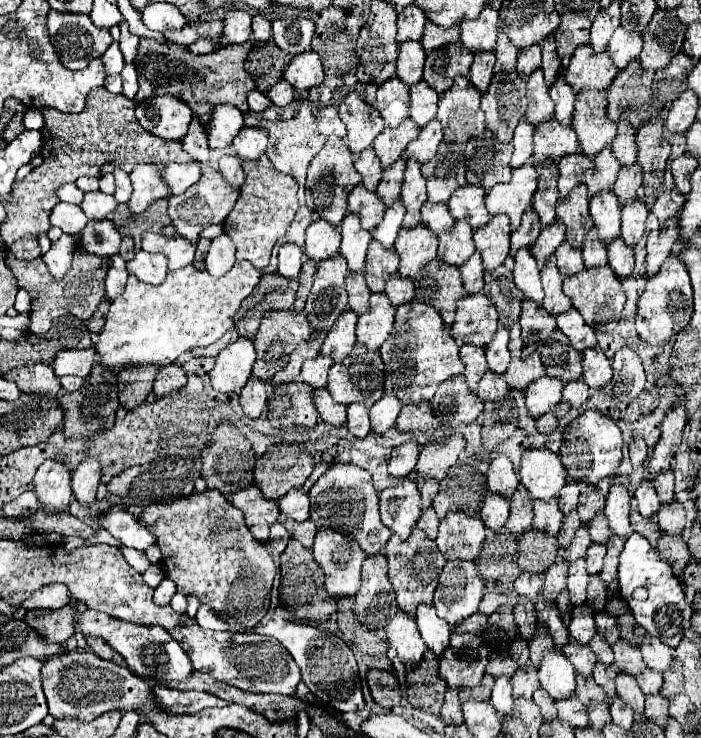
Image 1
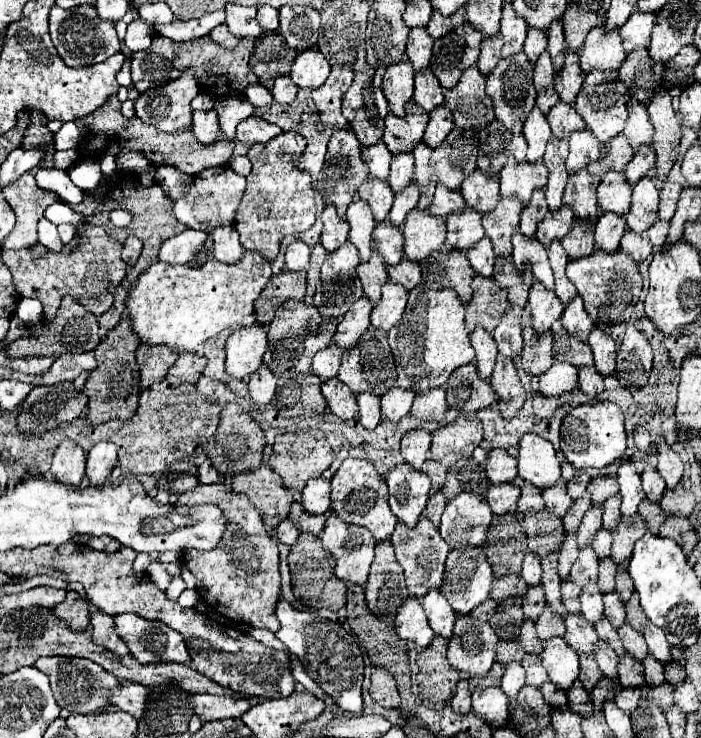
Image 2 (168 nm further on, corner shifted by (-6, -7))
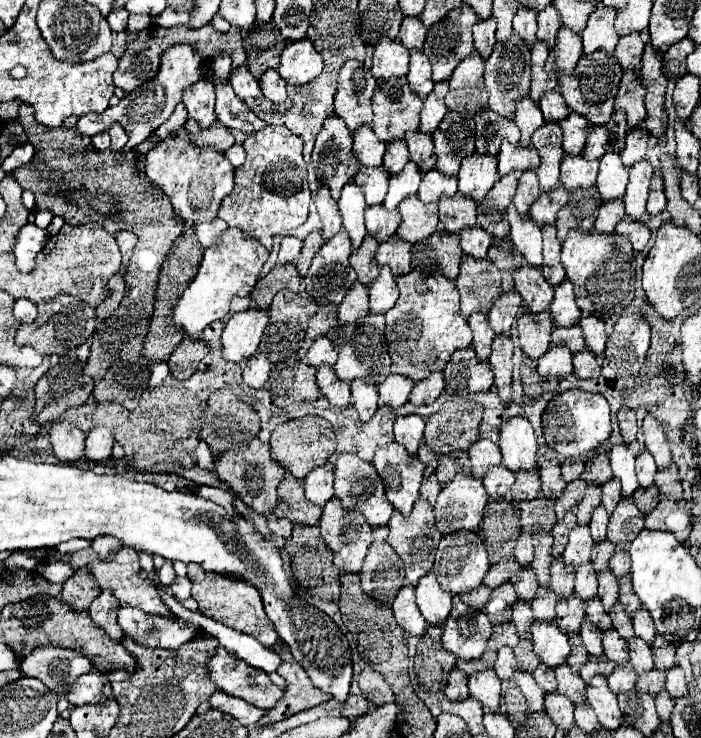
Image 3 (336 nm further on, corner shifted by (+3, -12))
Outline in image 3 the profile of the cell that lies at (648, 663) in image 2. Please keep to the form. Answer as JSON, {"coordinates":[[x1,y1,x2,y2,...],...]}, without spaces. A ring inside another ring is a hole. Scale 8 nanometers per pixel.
{"coordinates":[[637,638,631,640,629,648,631,648,631,664,633,664,637,676,651,672,655,666,653,656,651,656,651,648,643,640,637,640]]}

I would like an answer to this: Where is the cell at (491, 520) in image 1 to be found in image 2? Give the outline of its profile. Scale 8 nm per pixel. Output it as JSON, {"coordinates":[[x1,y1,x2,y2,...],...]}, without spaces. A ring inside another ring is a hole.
{"coordinates":[[500,483,500,485,492,485,486,493,488,505,492,507,492,513,496,515,504,515,510,513,516,505,520,497,520,487,516,483]]}

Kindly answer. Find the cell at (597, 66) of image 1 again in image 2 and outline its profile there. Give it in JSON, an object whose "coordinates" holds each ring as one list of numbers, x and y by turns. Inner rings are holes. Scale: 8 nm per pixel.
{"coordinates":[[594,27,580,51,580,67,584,73,590,73,592,69,598,71,620,69,624,59,626,53,622,47,620,33,606,31,604,27]]}

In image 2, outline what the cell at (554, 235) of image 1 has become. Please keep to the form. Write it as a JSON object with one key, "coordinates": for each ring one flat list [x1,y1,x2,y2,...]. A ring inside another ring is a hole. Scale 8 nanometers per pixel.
{"coordinates":[[562,205,558,211,548,211,544,215,544,219,538,223,536,237,548,247,552,239,558,239,558,241,564,239,572,229,572,223,574,223,574,211]]}

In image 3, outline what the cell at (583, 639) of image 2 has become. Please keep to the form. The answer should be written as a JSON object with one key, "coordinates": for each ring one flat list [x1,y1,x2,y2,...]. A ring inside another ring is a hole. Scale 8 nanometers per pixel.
{"coordinates":[[569,596,567,600,557,602,557,626,565,634,577,634,581,628,581,622,585,620,585,604,577,600,577,596]]}

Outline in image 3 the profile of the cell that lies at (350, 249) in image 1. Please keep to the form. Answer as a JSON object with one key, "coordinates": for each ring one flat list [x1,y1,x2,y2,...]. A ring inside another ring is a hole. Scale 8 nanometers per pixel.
{"coordinates":[[349,182,345,184,343,192,341,192,341,200,339,200,339,210,341,210,341,216,343,216,343,228,347,230,351,242,353,242,353,250,357,250,367,234,365,230,365,198,361,196,361,190]]}

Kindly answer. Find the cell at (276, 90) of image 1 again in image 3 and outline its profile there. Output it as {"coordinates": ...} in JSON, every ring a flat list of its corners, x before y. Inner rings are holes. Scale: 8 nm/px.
{"coordinates":[[277,70,265,72,265,76,259,80,259,84,261,84,261,90,263,90,263,96,265,98,269,98,275,104,285,102,285,98,287,98,285,86,287,84,285,84,285,80,281,80,281,76,279,76]]}

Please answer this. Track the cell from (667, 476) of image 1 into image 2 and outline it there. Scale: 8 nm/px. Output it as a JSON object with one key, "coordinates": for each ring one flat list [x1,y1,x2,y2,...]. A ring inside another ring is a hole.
{"coordinates":[[658,437,656,445,658,445,658,471,664,477,666,485,672,489,680,483,684,465,682,465,680,457,672,451,672,447,666,443,664,437]]}

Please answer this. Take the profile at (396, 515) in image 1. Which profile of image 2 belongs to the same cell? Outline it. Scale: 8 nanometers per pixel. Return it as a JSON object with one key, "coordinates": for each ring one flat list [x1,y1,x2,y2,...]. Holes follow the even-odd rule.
{"coordinates":[[408,463,396,465,386,475,390,487,390,509,408,527,418,523,422,511,426,509,430,493,430,477,422,471,412,469]]}

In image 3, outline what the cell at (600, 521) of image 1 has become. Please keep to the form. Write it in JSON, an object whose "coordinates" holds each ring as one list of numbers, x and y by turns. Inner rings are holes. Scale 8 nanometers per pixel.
{"coordinates":[[611,480,607,486,603,486,603,496,601,496,601,506,607,508,607,512,611,514,615,510,615,506,621,500,621,484,619,480]]}

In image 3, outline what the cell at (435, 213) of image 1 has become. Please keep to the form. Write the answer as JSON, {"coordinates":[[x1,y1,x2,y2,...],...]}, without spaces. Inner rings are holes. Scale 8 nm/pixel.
{"coordinates":[[437,170,427,172,419,186,419,200,425,204,439,202,441,196,453,198,457,194,457,178,455,176,441,176]]}

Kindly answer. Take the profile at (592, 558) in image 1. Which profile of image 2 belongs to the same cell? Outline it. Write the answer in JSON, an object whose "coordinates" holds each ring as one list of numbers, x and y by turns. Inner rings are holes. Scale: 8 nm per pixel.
{"coordinates":[[600,527,600,531,596,533,596,537,592,541,592,547,594,547,594,551,598,553,600,559,604,559,604,557,610,555,610,545,612,545,612,533,608,529]]}

